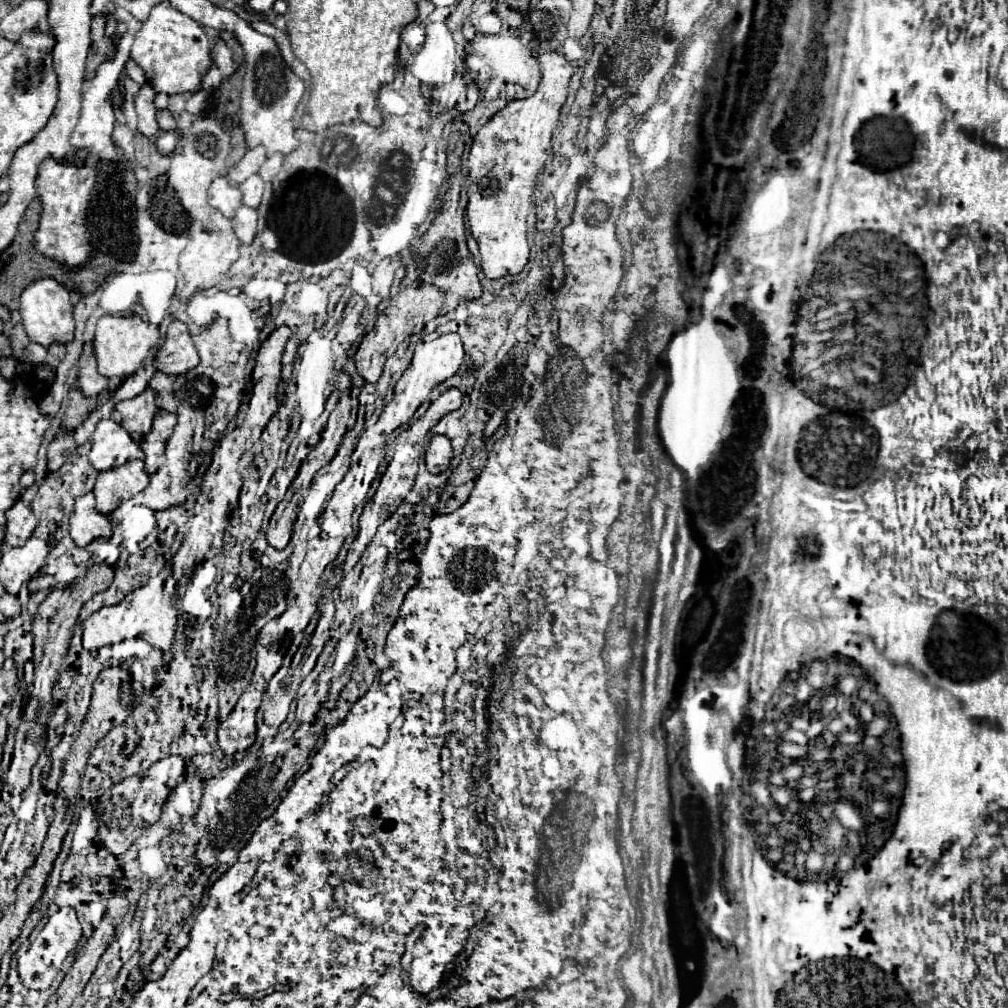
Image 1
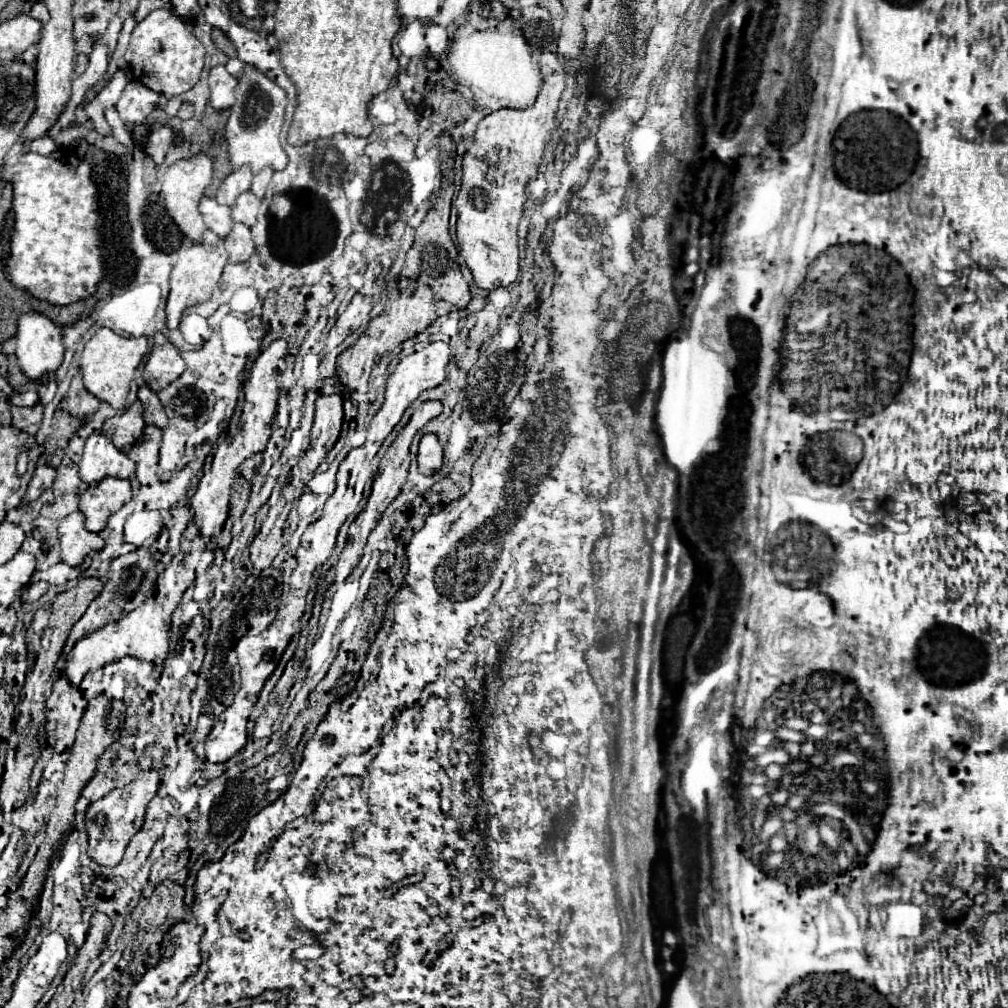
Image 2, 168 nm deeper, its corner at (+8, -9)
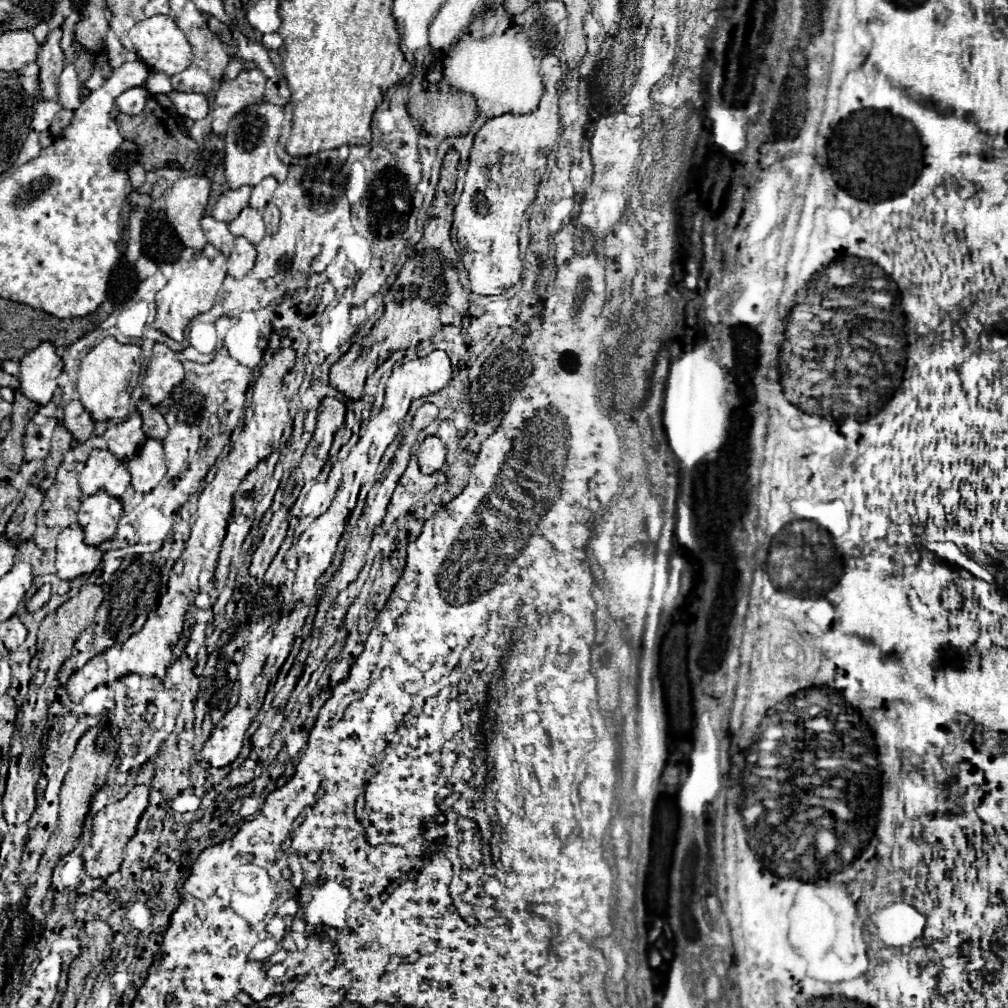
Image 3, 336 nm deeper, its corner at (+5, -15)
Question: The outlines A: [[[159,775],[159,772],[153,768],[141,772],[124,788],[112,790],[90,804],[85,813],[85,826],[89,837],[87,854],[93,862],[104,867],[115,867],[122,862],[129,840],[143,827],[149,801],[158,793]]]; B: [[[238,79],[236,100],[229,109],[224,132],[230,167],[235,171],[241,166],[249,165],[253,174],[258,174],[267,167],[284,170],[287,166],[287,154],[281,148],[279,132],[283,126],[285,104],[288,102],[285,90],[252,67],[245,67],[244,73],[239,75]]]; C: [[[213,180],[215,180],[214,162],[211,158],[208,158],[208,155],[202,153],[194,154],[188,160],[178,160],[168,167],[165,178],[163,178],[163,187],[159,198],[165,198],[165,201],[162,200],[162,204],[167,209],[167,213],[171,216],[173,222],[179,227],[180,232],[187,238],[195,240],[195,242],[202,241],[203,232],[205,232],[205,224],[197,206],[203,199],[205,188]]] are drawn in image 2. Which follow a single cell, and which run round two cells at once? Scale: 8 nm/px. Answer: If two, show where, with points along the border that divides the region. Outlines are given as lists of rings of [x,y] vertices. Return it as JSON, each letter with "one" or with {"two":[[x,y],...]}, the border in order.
{"A":"one","B":"one","C":"one"}

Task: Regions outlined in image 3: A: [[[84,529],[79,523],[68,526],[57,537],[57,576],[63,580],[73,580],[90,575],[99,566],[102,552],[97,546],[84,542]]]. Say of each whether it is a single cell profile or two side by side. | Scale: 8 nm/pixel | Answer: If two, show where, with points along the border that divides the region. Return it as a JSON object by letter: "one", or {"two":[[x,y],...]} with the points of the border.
{"A":"one"}

